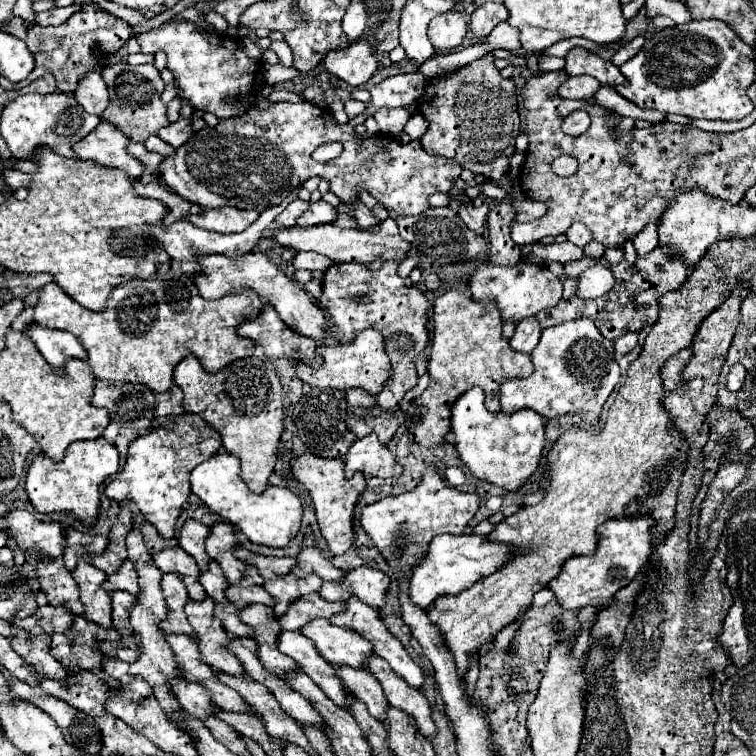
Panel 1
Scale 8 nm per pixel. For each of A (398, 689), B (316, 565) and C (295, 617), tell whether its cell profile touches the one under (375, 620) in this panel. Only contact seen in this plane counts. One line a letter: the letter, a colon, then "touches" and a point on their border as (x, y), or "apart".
A: touches (396, 672)
B: apart
C: touches (340, 612)

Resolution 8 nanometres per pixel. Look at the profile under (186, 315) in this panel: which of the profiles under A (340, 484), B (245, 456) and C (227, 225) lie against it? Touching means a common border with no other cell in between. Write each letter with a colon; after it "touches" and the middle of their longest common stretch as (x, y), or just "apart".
A: apart
B: touches (203, 367)
C: apart

